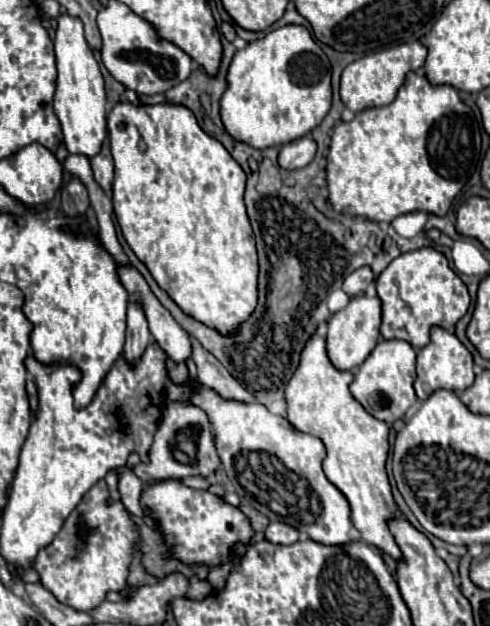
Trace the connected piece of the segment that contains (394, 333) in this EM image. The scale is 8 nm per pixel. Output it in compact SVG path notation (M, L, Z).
M433 247L415 249L393 259L377 277L377 295L383 303L383 339L403 339L415 349L427 345L427 333L433 325L443 329L455 327L471 303L467 285L449 267L447 257Z

